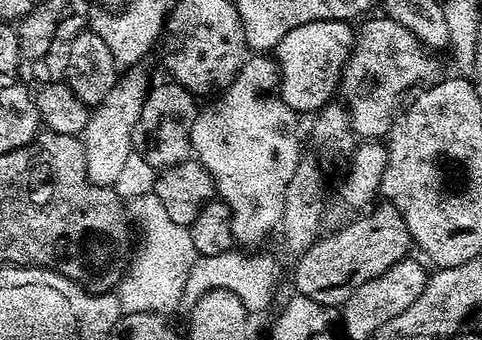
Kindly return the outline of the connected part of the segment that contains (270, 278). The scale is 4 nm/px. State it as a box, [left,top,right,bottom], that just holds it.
[183,251,276,314]

